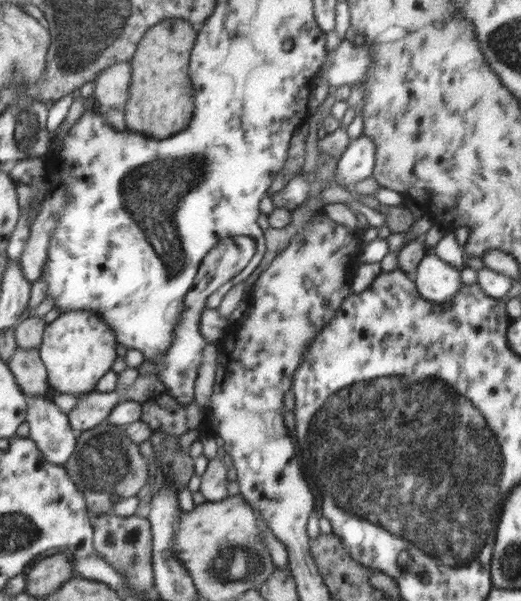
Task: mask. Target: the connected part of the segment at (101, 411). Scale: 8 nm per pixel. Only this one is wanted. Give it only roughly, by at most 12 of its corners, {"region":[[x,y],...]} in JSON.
{"region":[[118,392],[85,393],[67,414],[92,430],[123,401]]}

